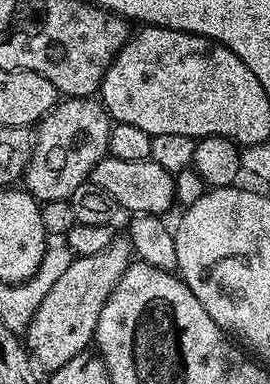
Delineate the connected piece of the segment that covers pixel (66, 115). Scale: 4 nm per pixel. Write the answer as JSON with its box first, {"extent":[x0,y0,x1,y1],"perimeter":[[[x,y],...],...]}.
{"extent":[23,98,111,200],"perimeter":[[[65,98],[43,117],[36,125],[33,141],[33,157],[25,167],[23,187],[36,200],[69,200],[79,190],[79,186],[86,183],[93,175],[93,167],[107,155],[109,150],[109,130],[111,117],[97,98]]]}

